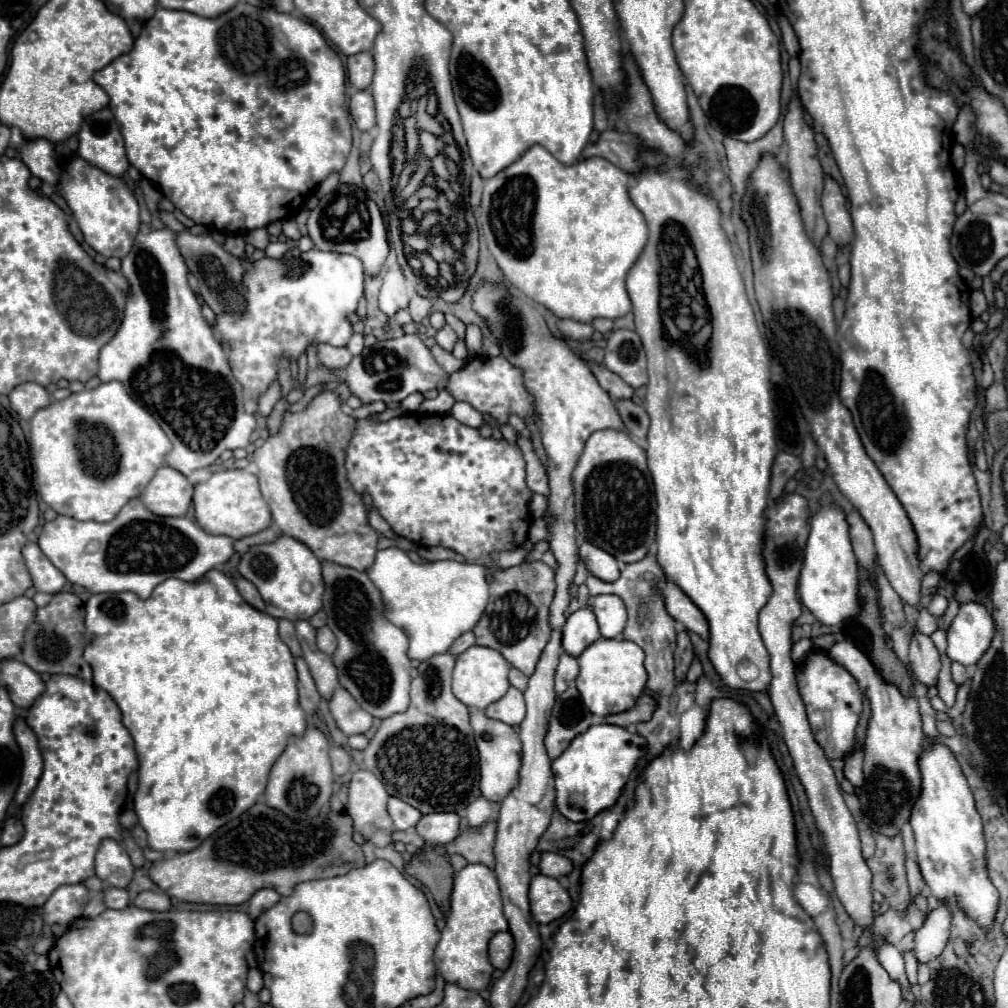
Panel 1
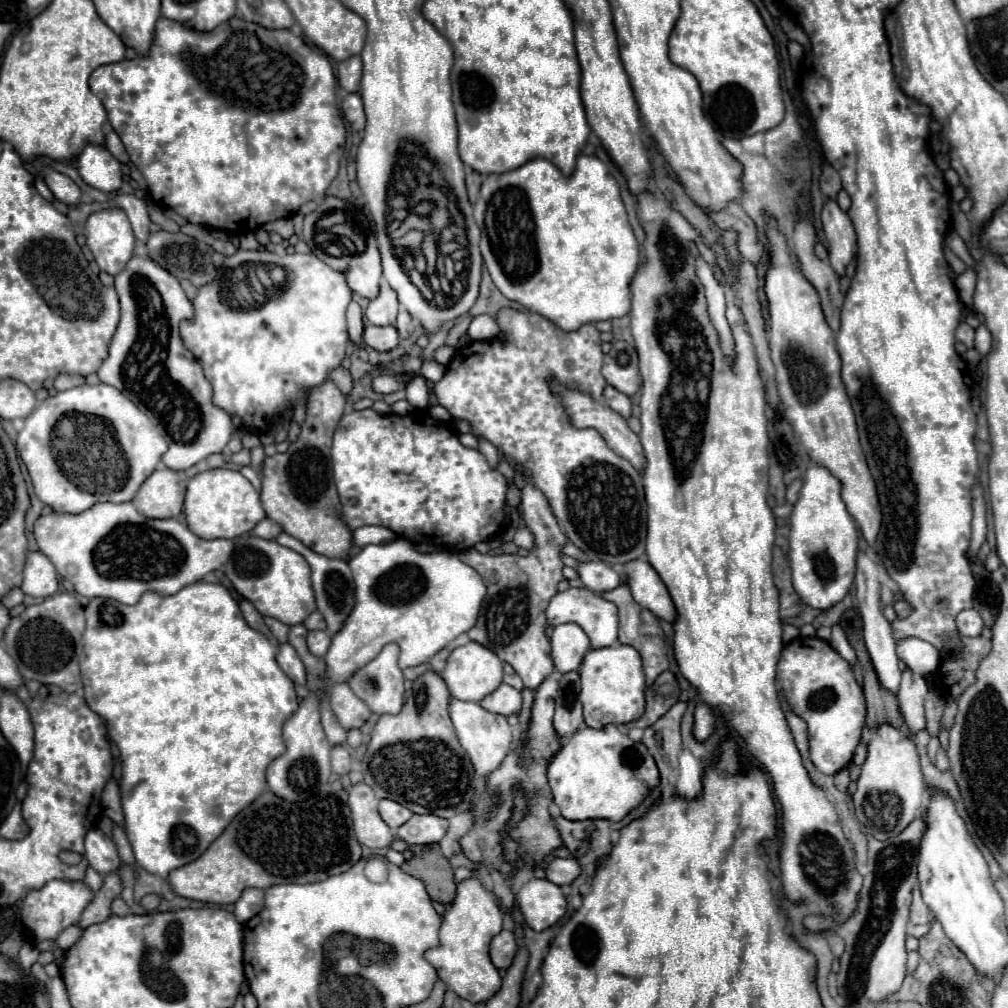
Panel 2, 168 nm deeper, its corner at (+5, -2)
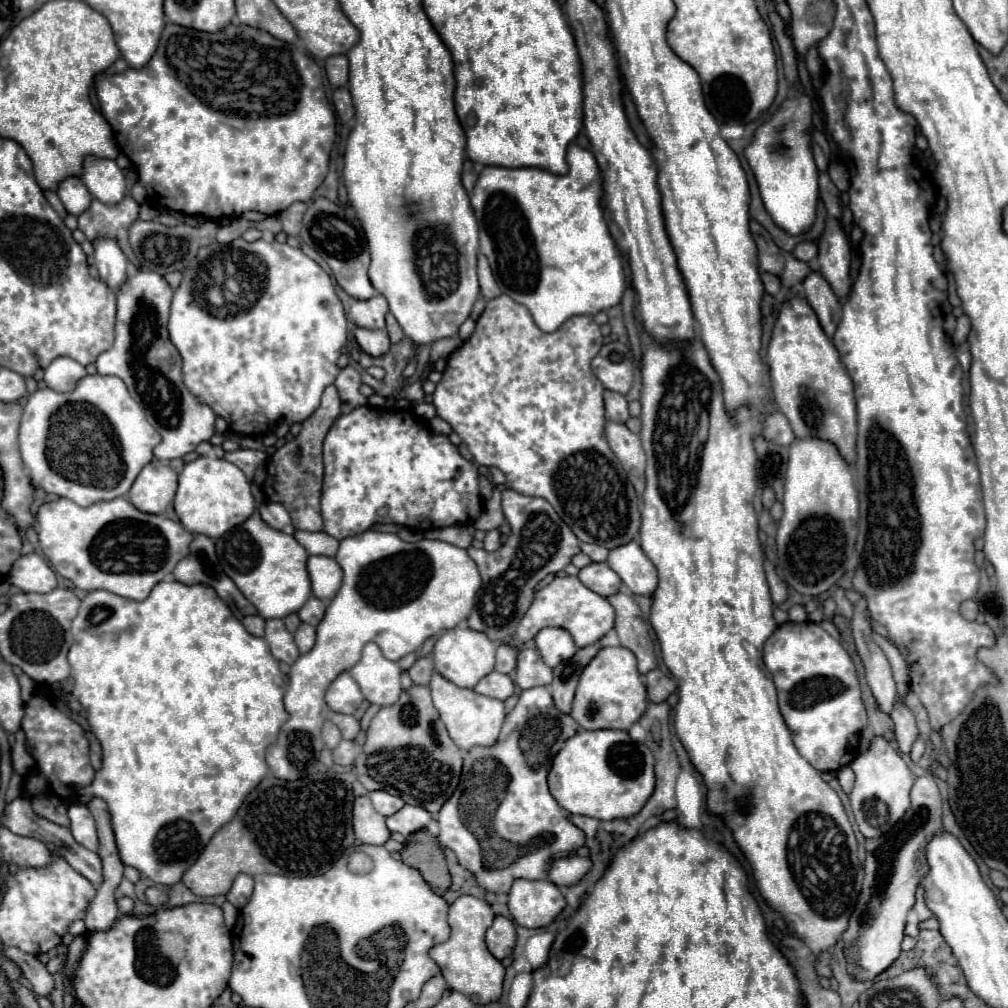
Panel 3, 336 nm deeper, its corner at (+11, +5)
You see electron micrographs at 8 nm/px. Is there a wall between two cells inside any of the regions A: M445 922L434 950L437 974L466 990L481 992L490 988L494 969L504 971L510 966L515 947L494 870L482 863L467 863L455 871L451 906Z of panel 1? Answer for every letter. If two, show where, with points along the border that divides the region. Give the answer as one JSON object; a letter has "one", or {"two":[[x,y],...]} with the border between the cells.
{"A":{"two":[[508,930],[496,932],[488,941],[487,957],[489,963],[494,968]]}}

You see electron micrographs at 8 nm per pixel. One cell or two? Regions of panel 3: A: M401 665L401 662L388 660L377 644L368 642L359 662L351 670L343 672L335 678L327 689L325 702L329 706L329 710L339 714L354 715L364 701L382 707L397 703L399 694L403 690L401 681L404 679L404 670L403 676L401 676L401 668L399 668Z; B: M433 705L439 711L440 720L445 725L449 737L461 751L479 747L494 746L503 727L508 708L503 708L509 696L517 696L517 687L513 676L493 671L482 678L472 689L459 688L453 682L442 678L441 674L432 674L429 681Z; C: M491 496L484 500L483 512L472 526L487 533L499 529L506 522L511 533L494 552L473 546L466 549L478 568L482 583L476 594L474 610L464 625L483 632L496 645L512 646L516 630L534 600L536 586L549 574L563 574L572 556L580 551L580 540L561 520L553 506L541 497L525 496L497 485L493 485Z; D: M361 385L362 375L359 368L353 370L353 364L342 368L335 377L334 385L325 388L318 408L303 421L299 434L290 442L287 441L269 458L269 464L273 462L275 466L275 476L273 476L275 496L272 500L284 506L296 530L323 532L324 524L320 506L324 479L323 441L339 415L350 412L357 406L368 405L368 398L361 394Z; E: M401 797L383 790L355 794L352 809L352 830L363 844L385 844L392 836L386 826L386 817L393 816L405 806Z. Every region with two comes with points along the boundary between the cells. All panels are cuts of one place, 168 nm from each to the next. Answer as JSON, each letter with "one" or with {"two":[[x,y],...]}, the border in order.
{"A":{"two":[[348,671],[358,685],[364,700]]},"B":{"two":[[471,689],[488,697],[502,700],[505,703]]},"C":{"two":[[502,488],[500,498],[501,511],[506,521]]},"D":{"two":[[334,385],[339,396],[340,411],[342,413]]},"E":{"two":[[366,792],[372,805],[386,816]]}}

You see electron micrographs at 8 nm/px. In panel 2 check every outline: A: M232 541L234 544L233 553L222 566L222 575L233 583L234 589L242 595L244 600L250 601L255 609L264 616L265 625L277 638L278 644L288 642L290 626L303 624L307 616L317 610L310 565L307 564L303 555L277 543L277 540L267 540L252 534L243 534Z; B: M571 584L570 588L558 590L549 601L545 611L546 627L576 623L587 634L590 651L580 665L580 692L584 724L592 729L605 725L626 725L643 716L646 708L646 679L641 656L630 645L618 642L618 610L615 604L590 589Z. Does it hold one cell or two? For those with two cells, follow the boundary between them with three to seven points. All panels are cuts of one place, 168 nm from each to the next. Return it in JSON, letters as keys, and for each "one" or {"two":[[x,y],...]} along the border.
{"A":{"two":[[264,616],[273,616],[289,626]]},"B":{"two":[[618,643],[600,648],[590,648]]}}

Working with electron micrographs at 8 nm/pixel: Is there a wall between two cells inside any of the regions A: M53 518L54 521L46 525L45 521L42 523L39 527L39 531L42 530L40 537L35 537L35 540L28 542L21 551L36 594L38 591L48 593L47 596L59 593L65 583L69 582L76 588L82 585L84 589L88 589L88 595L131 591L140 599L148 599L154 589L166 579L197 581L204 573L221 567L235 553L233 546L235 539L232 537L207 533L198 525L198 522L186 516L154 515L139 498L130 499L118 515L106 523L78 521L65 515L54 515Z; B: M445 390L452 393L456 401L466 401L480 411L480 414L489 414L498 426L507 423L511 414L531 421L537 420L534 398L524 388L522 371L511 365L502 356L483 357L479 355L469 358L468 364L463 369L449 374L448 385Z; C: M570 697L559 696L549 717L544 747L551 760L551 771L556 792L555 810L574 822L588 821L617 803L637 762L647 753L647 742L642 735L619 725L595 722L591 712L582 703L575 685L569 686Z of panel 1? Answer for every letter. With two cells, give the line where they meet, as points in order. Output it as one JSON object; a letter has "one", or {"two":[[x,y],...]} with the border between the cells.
{"A":{"two":[[34,540],[43,554],[67,581]]},"B":"one","C":{"two":[[594,721],[586,730],[579,733],[561,754],[551,761]]}}

